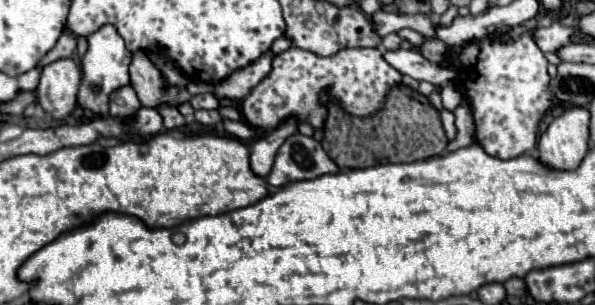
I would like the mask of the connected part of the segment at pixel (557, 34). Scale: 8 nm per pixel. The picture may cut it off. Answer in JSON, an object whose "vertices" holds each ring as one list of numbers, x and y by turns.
{"vertices":[[559,20,553,22,549,28,539,28,535,30,535,42,539,42,539,48,543,52,557,52,563,46,571,44,573,28,561,24]]}

